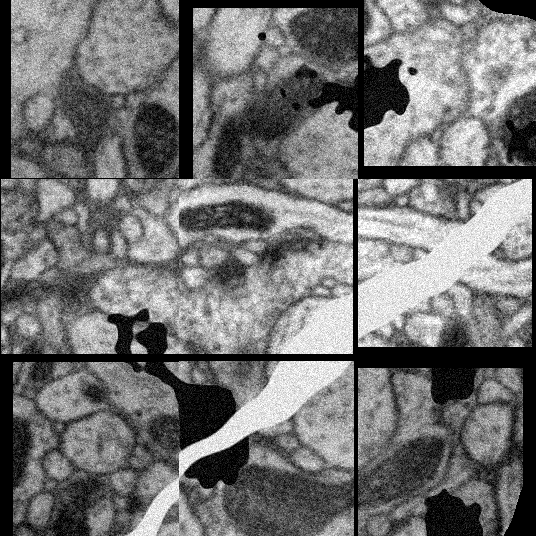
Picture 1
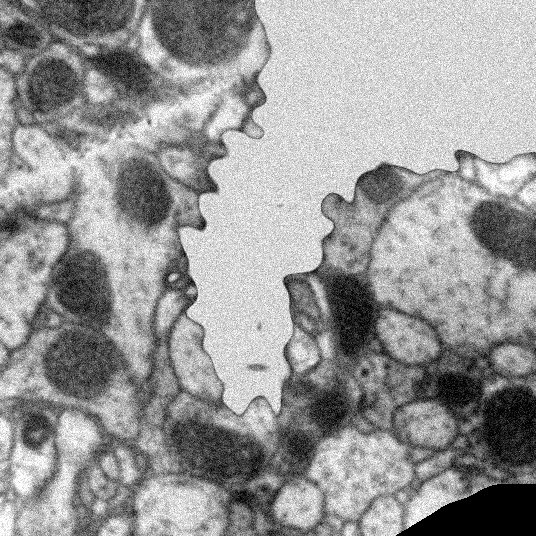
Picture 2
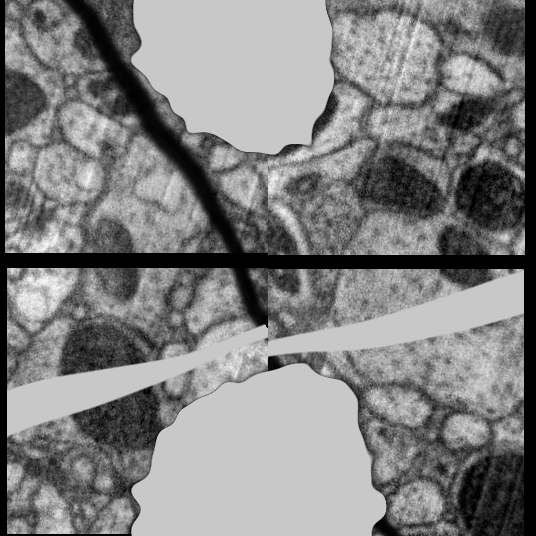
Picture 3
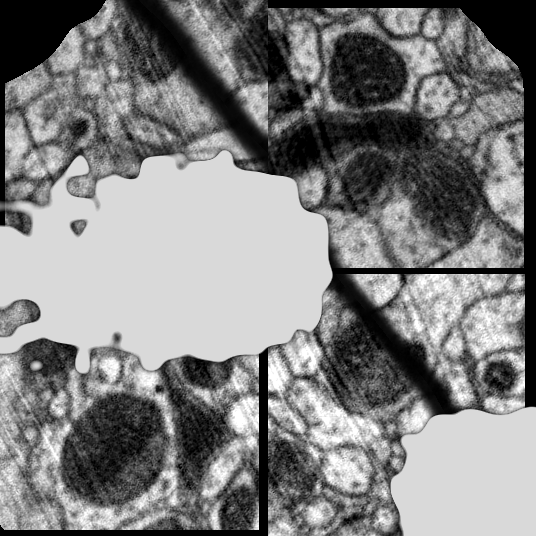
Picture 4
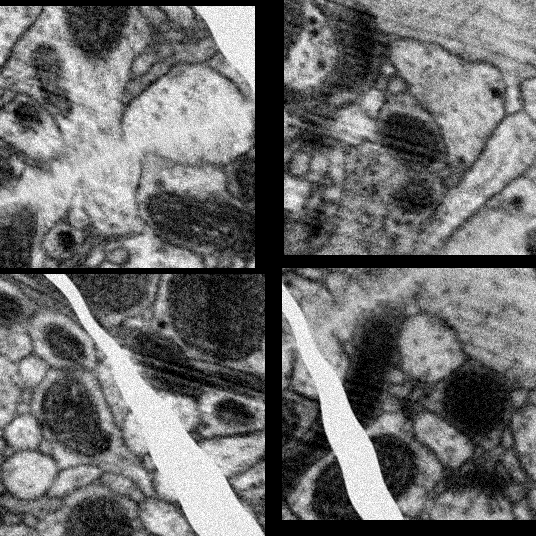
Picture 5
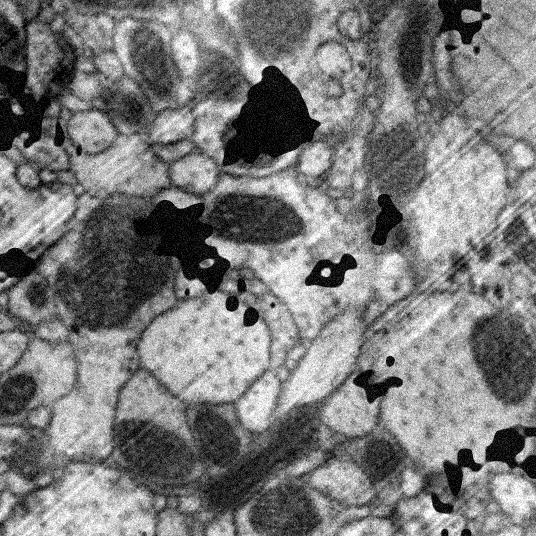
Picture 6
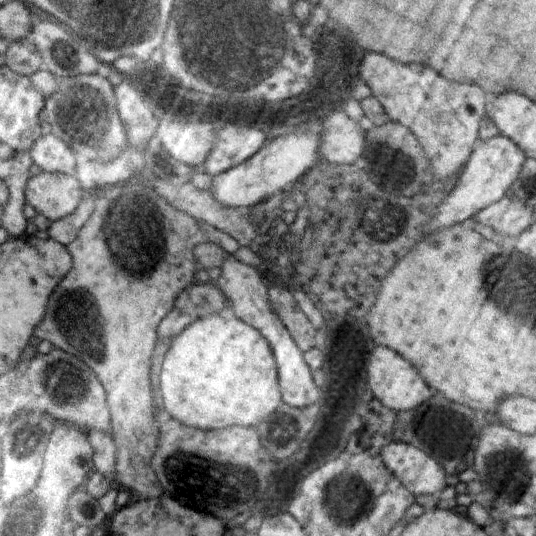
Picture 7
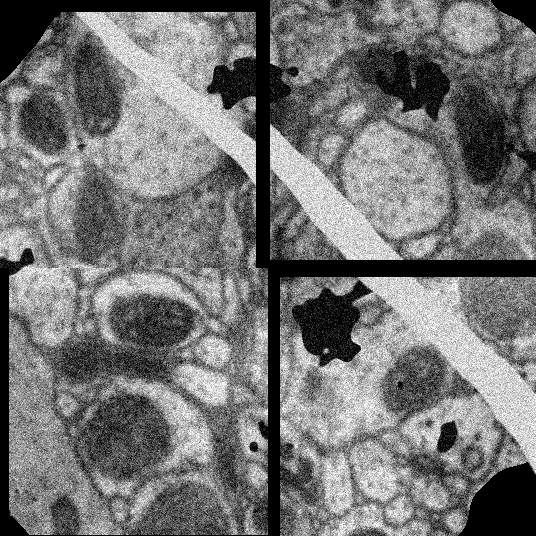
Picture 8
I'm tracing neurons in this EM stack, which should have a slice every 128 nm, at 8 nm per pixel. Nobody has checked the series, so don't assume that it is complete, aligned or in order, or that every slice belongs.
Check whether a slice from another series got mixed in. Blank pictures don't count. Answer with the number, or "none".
none

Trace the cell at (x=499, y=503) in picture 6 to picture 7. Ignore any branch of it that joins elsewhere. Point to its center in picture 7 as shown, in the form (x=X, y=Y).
(x=527, y=416)

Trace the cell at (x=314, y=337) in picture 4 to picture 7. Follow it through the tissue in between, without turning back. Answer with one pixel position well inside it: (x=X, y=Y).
(x=246, y=291)

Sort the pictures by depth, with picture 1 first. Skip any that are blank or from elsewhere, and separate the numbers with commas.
1, 3, 8, 2, 7, 5, 4, 6

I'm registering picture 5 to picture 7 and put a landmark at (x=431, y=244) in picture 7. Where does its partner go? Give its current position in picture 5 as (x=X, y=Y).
(x=464, y=221)

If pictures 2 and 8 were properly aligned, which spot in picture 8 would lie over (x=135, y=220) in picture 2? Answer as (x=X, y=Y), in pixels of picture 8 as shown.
(x=343, y=380)

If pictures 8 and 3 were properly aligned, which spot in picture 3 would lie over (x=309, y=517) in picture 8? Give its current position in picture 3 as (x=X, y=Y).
(x=78, y=76)

